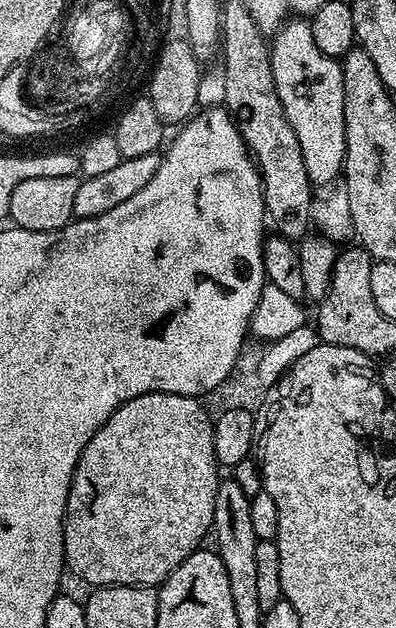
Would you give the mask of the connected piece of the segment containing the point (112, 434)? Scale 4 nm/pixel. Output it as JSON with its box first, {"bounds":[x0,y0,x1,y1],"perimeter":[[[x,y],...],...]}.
{"bounds":[64,392,222,586],"perimeter":[[[151,392],[142,394],[138,398],[130,398],[86,442],[86,450],[76,463],[74,478],[70,486],[70,494],[64,511],[64,562],[69,573],[81,576],[88,586],[107,586],[110,584],[134,584],[137,586],[159,586],[190,554],[201,547],[200,544],[212,530],[212,519],[214,518],[214,498],[218,494],[218,486],[222,479],[218,474],[216,455],[214,454],[214,423],[209,409],[204,408],[195,396],[183,396],[182,394],[166,394],[165,392]]]}

